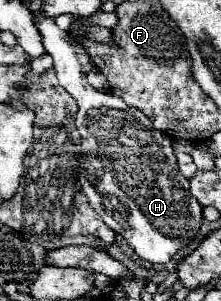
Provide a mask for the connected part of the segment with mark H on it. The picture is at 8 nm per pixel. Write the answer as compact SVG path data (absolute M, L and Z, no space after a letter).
M42 19L36 25L54 59L60 85L78 103L76 127L82 137L78 175L92 209L134 247L140 259L168 263L180 247L194 239L202 221L202 205L190 193L188 179L178 171L172 139L154 129L142 111L128 107L116 95L96 91L86 81L86 73L94 67L90 55L66 31L58 29L54 19Z

